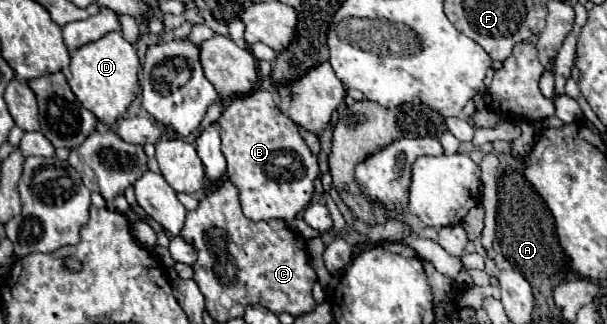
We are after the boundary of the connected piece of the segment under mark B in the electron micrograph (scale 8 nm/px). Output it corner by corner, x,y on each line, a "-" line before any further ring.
259,88
237,96
225,106
217,124
221,126
221,152
227,160
227,180
239,190
243,214
255,222
291,222
309,204
319,166
317,156
309,152
297,126
277,110
275,96

